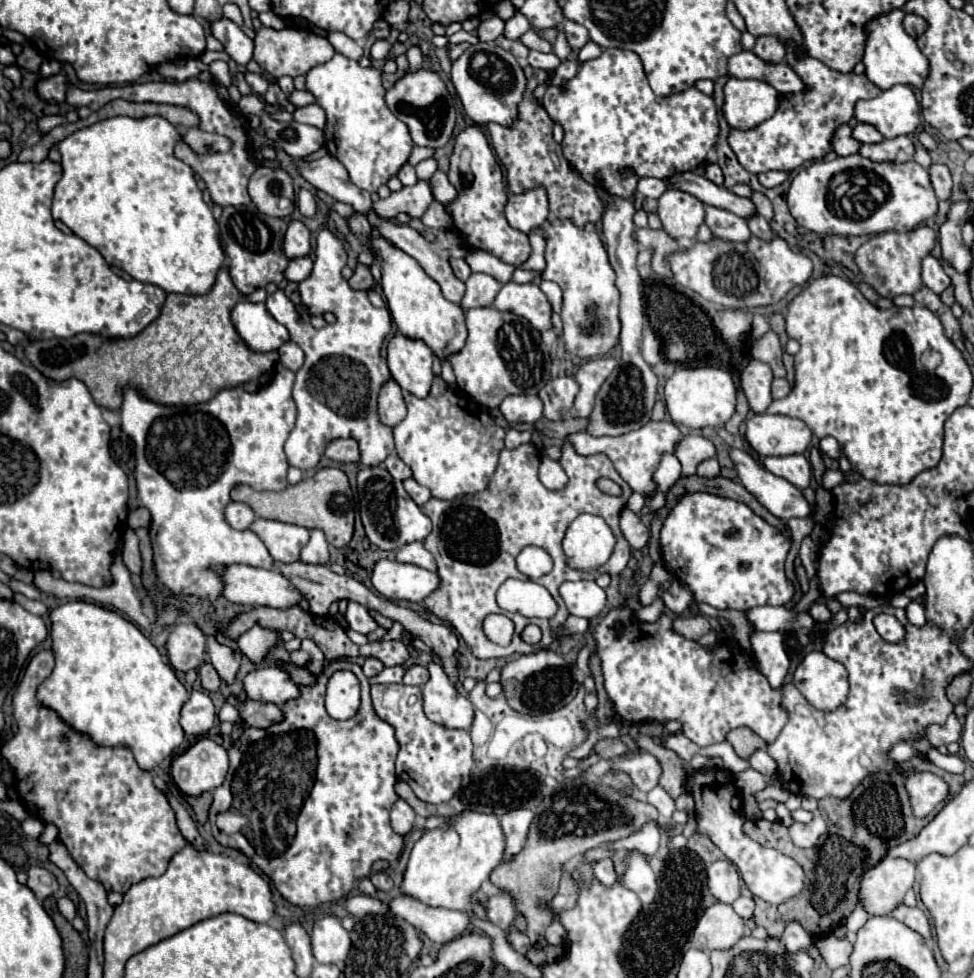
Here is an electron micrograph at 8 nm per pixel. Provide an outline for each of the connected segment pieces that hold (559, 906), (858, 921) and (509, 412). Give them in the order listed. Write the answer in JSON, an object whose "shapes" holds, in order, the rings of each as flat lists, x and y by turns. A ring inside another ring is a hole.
{"shapes":[[[564,871,562,873,562,881,560,881,560,891,558,895,552,899,552,909,558,915,564,909,570,909,576,905,578,899,578,891,576,891,576,883,570,879,570,875]],[[856,905,854,913,848,917,848,923,850,923,850,929,852,929,852,937,854,937,856,931,866,923,866,919,868,919,868,913,866,913,860,905]],[[510,395,500,403,508,423,536,423,542,419,542,401,538,395]]]}

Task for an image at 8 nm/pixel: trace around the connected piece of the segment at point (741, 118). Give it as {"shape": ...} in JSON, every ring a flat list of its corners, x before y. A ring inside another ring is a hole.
{"shape":[[730,77,730,81,724,87,724,117,730,123,730,127,734,129,752,129,756,125,760,125,762,121,770,119,776,109,778,109,778,91,768,85,766,81,758,81,758,79,736,79]]}

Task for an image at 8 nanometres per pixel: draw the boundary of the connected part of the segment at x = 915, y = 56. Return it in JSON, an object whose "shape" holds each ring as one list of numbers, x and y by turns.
{"shape":[[896,9,892,13,880,15,876,21,870,21,866,25,868,41,866,41,866,51,862,61,866,65,866,77,880,89,890,89,898,83,922,89,926,77,930,75,930,63,920,53,916,39,904,31,902,19,904,19,904,11]]}

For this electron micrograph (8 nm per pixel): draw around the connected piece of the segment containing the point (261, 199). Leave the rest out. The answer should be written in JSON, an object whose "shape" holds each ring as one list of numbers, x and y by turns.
{"shape":[[260,165,250,177,248,193,258,211,270,217,288,217,296,209,292,179,284,169]]}

